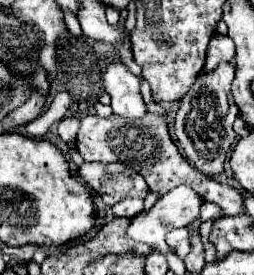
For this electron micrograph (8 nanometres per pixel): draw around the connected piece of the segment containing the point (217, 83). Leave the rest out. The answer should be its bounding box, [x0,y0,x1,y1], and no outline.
[176,64,238,172]

